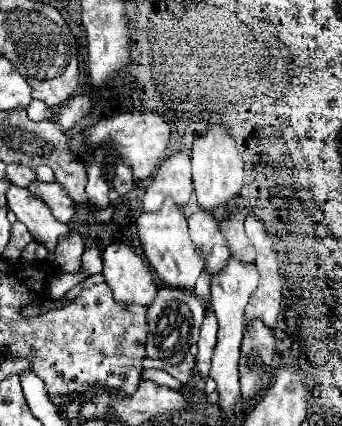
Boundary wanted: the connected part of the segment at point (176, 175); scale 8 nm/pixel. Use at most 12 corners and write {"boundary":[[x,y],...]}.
{"boundary":[[187,152],[169,156],[145,190],[143,210],[165,196],[183,208],[193,194]]}

